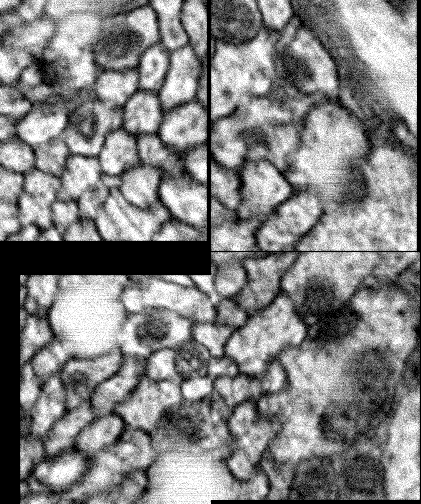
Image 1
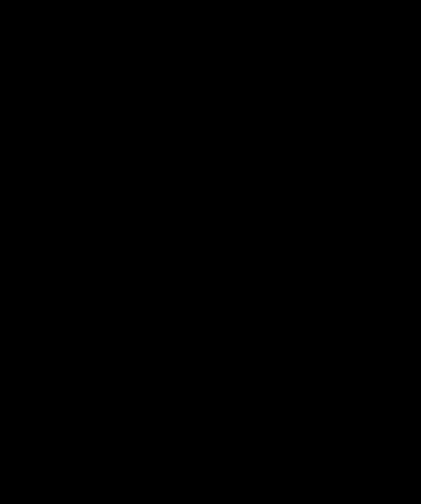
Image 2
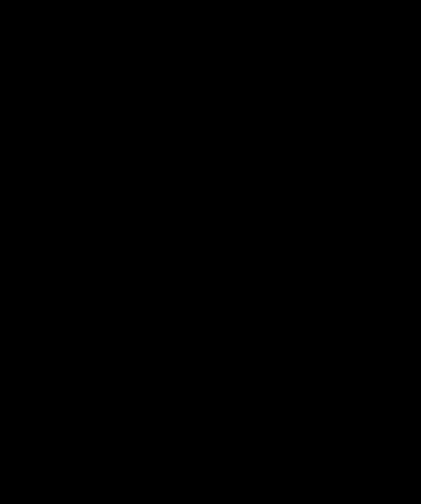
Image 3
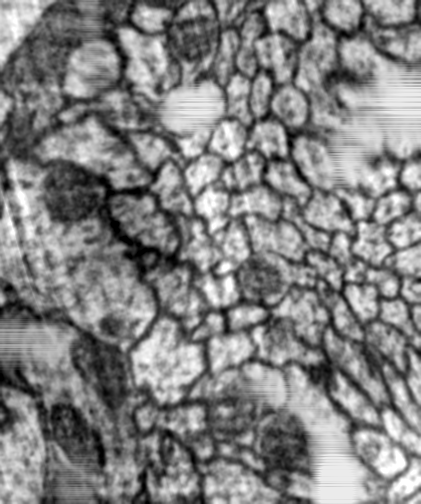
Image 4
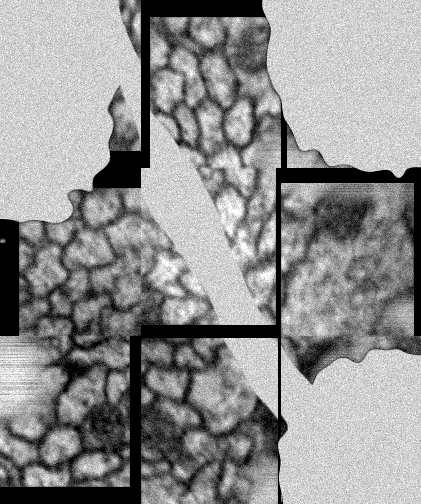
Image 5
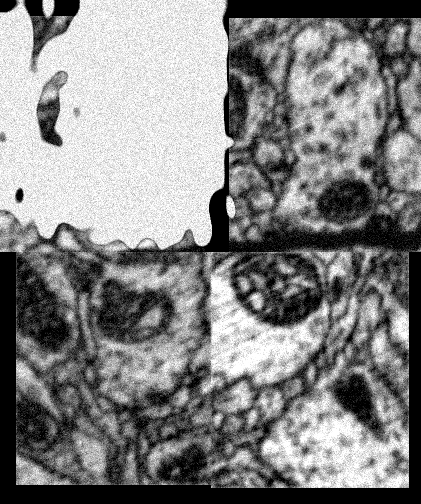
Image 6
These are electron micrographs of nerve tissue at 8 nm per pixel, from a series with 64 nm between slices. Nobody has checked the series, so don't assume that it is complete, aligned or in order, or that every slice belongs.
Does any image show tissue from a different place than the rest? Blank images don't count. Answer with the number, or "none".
6

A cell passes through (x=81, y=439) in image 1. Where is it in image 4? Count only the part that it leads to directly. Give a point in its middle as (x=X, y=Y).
(x=378, y=451)

